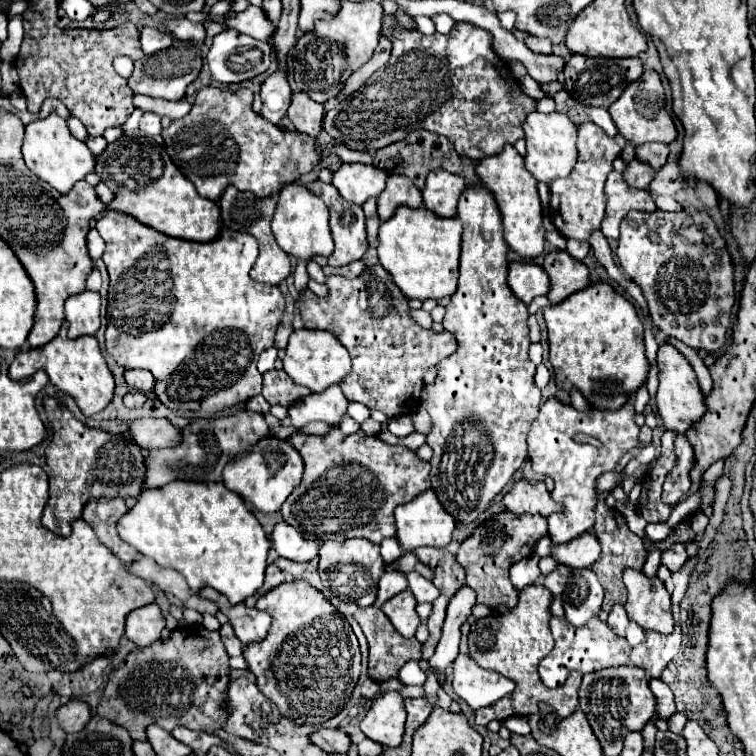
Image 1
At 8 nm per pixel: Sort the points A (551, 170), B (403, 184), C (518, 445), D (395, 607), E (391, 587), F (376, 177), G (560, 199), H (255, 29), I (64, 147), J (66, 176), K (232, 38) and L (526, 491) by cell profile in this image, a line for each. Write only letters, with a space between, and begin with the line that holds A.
A
B
C
D
E
F
G
H
I J
K
L

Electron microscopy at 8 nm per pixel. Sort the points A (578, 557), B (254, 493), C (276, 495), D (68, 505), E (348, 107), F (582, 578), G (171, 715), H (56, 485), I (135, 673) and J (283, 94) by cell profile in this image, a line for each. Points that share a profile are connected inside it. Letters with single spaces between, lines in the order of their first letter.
A
B C
D H
E
F
G I
J

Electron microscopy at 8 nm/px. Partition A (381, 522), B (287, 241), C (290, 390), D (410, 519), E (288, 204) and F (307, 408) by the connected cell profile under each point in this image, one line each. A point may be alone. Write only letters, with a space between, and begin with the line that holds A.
A
B E
C
D
F

